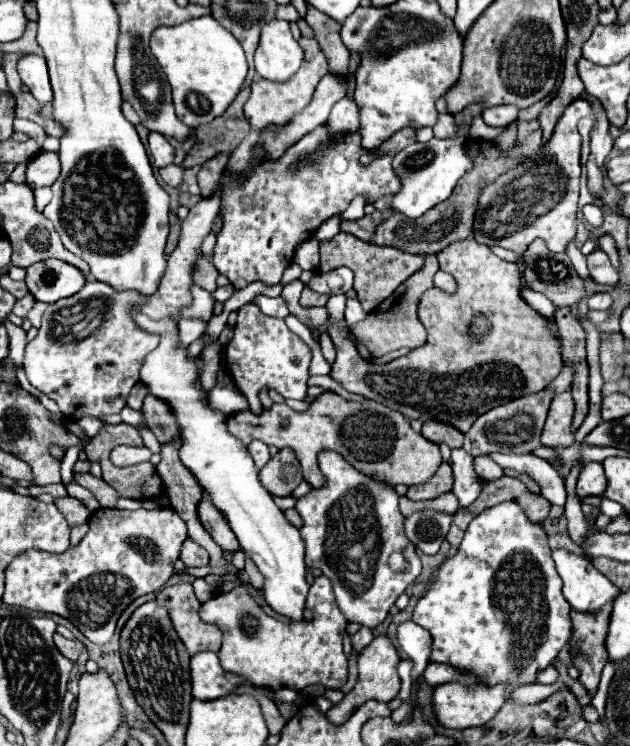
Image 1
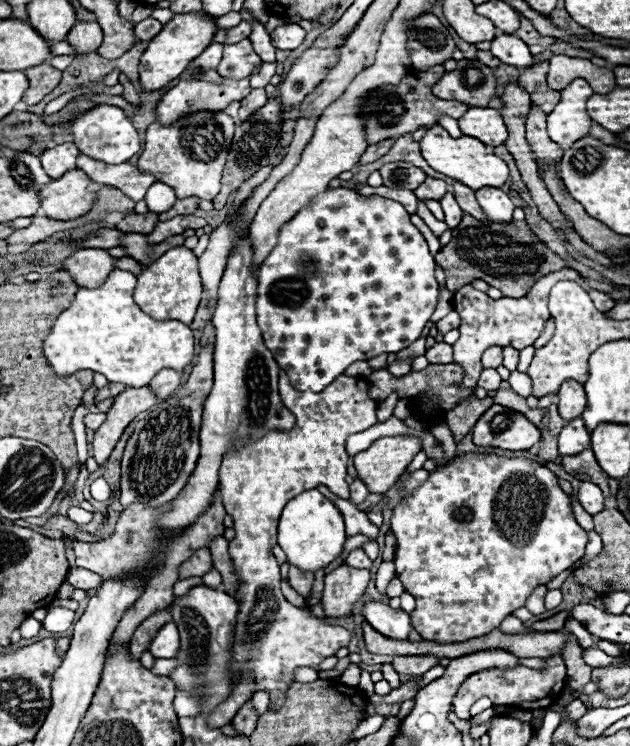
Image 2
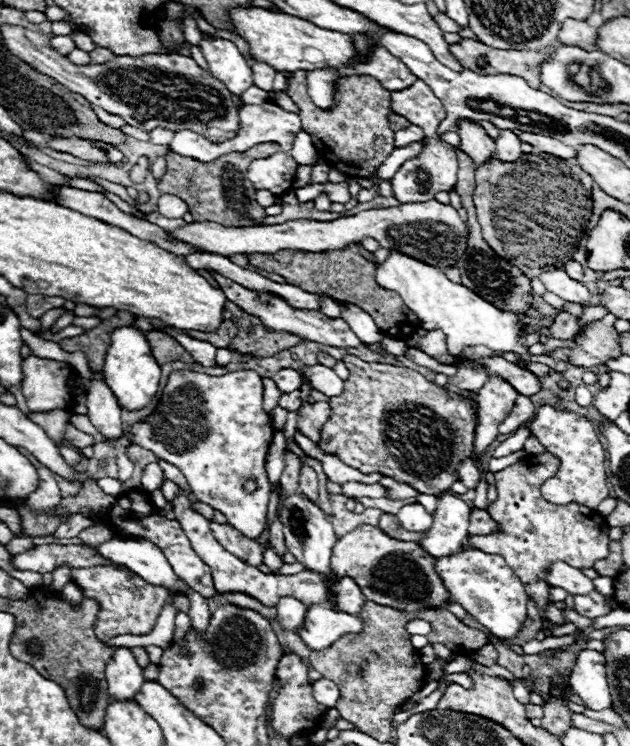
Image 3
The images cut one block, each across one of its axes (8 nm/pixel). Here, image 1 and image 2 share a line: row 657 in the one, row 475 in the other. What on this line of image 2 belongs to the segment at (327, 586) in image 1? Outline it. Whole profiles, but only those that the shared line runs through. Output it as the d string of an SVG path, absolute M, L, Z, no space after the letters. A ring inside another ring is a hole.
M280 370L280 398L284 406L294 414L296 424L290 430L268 430L262 438L242 444L240 448L232 448L222 456L222 464L218 470L220 478L220 496L224 502L226 512L234 518L234 530L236 536L230 542L230 556L236 564L236 572L242 580L242 586L238 590L240 598L240 610L236 616L236 644L234 644L234 680L240 680L248 668L252 668L256 676L256 690L268 690L270 692L270 708L276 710L284 702L284 692L294 682L292 672L300 666L316 668L322 658L336 654L338 648L348 646L352 634L346 628L328 624L326 618L318 618L312 612L306 612L294 604L290 604L282 592L280 592L280 568L276 558L272 556L272 546L276 544L276 530L278 530L278 518L288 500L294 496L312 490L320 484L328 486L332 494L348 500L350 488L346 484L346 440L350 434L362 432L378 422L376 418L376 404L368 396L368 382L366 378L358 376L346 376L342 374L336 378L328 388L322 392L300 392L294 390L288 384L288 376L284 370Z

